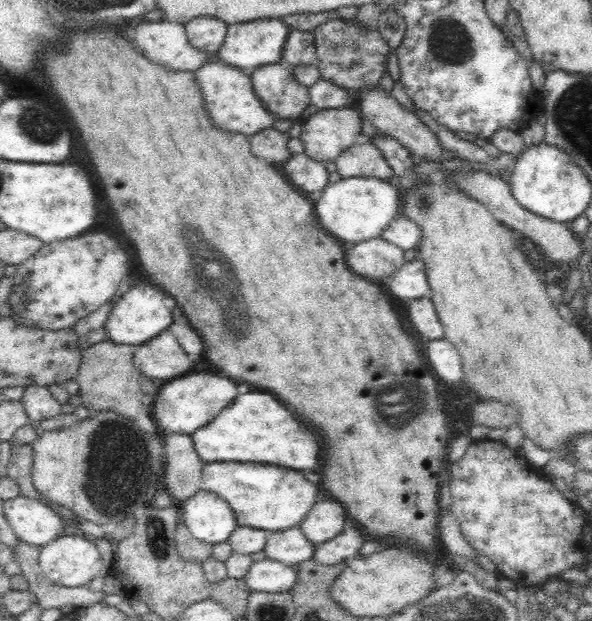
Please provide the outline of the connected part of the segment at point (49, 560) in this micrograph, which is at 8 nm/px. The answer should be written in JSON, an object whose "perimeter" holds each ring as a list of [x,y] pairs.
{"perimeter":[[[87,536],[54,538],[40,549],[37,560],[44,576],[62,586],[84,586],[103,573],[102,555]]]}

